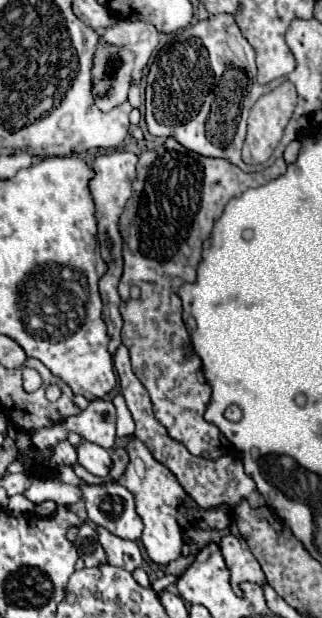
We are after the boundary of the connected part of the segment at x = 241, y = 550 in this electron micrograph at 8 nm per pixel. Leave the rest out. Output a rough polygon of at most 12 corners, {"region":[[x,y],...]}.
{"region":[[235,536],[221,538],[233,588],[267,582],[251,550]]}

